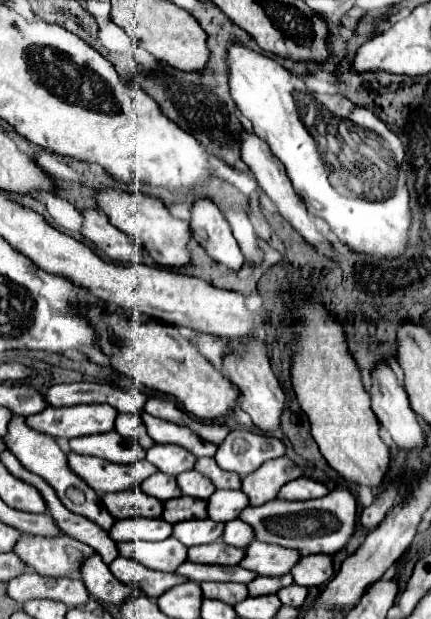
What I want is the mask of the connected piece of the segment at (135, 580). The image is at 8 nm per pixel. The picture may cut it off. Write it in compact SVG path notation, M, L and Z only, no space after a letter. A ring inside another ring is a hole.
M117 557L113 563L109 563L109 569L121 583L141 589L151 599L157 599L159 595L163 595L173 585L187 581L187 579L179 577L177 573L151 571L151 569L143 567L141 563L127 559L127 557Z

